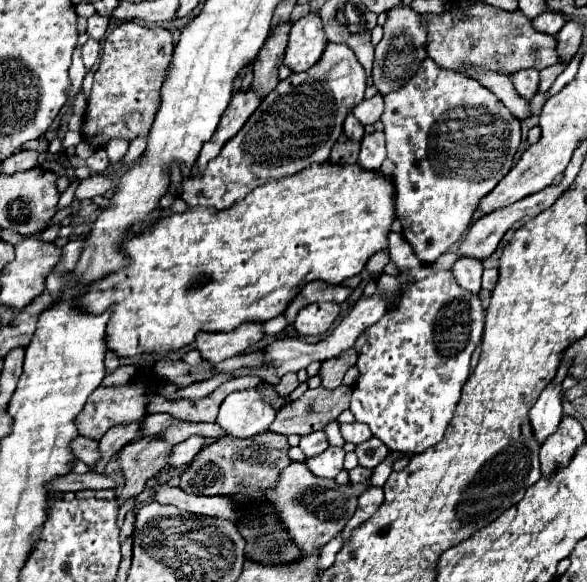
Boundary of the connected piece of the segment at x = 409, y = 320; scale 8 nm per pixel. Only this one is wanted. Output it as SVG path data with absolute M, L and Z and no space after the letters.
M400 233L388 235L388 251L390 259L400 269L400 277L414 277L414 283L404 289L396 311L386 313L358 337L354 349L360 353L356 365L360 369L360 377L354 385L350 411L356 421L366 423L374 437L388 445L390 451L416 455L444 439L454 409L460 401L462 387L470 377L470 357L482 339L484 309L480 297L460 289L450 271L434 271L430 265L420 263Z

